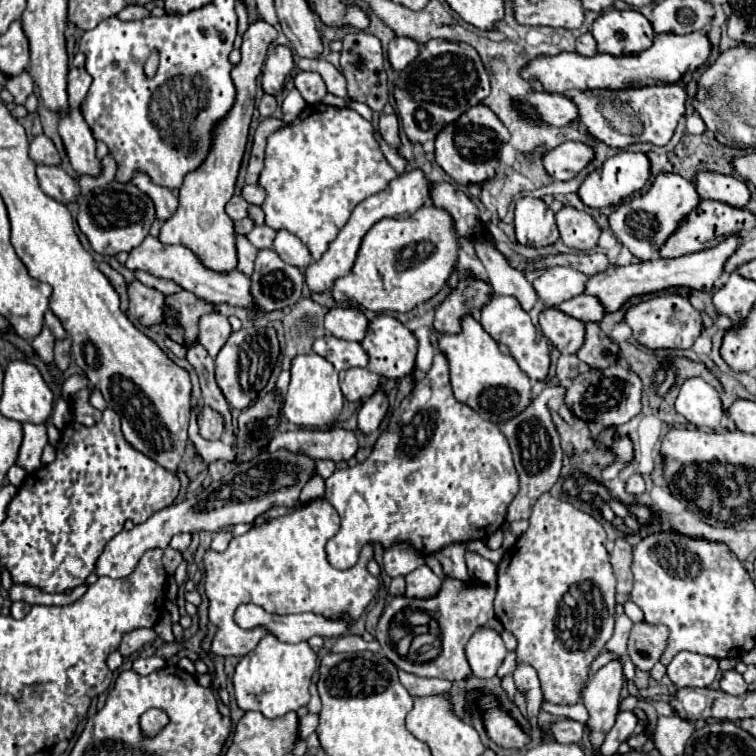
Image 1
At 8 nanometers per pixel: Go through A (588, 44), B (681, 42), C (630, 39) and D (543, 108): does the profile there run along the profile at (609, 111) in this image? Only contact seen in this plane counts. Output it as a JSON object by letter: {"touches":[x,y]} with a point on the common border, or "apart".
{"A":"apart","B":{"touches":[625,88]},"C":"apart","D":{"touches":[577,107]}}

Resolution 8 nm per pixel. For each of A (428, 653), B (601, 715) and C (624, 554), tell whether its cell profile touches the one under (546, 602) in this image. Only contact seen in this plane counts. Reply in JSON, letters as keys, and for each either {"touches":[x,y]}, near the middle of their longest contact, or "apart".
{"A":{"touches":[493,605]},"B":{"touches":[583,687]},"C":{"touches":[613,572]}}

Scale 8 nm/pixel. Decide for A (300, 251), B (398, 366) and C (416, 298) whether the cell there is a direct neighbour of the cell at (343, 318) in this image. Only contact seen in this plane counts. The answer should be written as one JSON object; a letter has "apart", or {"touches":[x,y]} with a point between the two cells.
{"A":"apart","B":{"touches":[366,332]},"C":{"touches":[352,306]}}

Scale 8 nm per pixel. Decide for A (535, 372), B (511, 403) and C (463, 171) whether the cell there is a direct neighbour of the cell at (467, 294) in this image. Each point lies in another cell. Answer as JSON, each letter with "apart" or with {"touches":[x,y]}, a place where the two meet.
{"A":{"touches":[487,303]},"B":{"touches":[460,327]},"C":"apart"}

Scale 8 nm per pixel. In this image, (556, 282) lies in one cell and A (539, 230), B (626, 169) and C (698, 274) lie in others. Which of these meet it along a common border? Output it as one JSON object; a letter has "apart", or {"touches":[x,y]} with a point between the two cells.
{"A":"apart","B":"apart","C":{"touches":[586,284]}}

